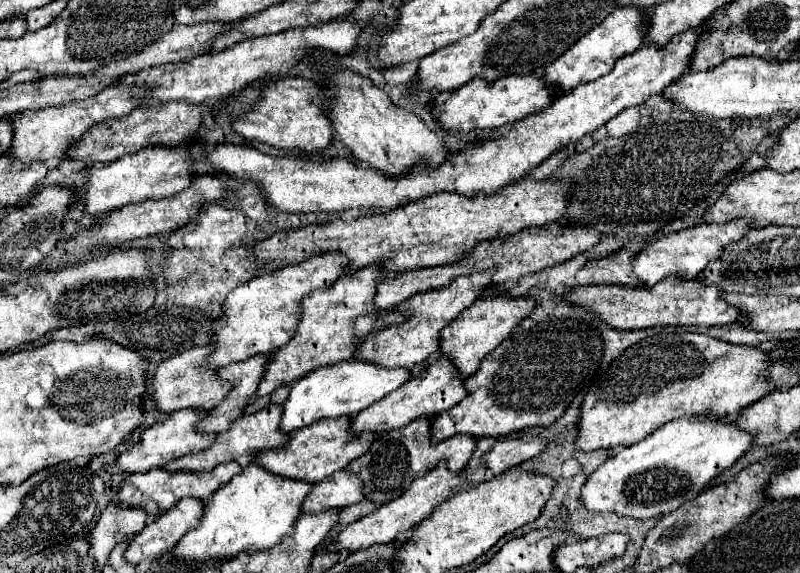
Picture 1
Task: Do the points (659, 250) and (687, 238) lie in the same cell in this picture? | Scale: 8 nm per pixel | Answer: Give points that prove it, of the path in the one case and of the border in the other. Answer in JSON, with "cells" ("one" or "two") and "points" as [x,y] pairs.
{"cells":"one","points":[[671,247]]}

